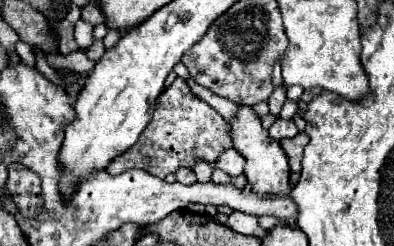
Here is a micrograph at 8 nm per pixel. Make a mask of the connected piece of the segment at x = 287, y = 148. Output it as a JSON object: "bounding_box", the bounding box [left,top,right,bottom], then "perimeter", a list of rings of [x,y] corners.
{"bounding_box":[280,132,308,184],"perimeter":[[[304,132],[296,134],[294,138],[284,138],[280,140],[286,156],[288,156],[288,162],[290,162],[290,182],[296,184],[298,176],[300,176],[300,160],[302,160],[302,150],[304,146],[308,144],[308,136]]]}

